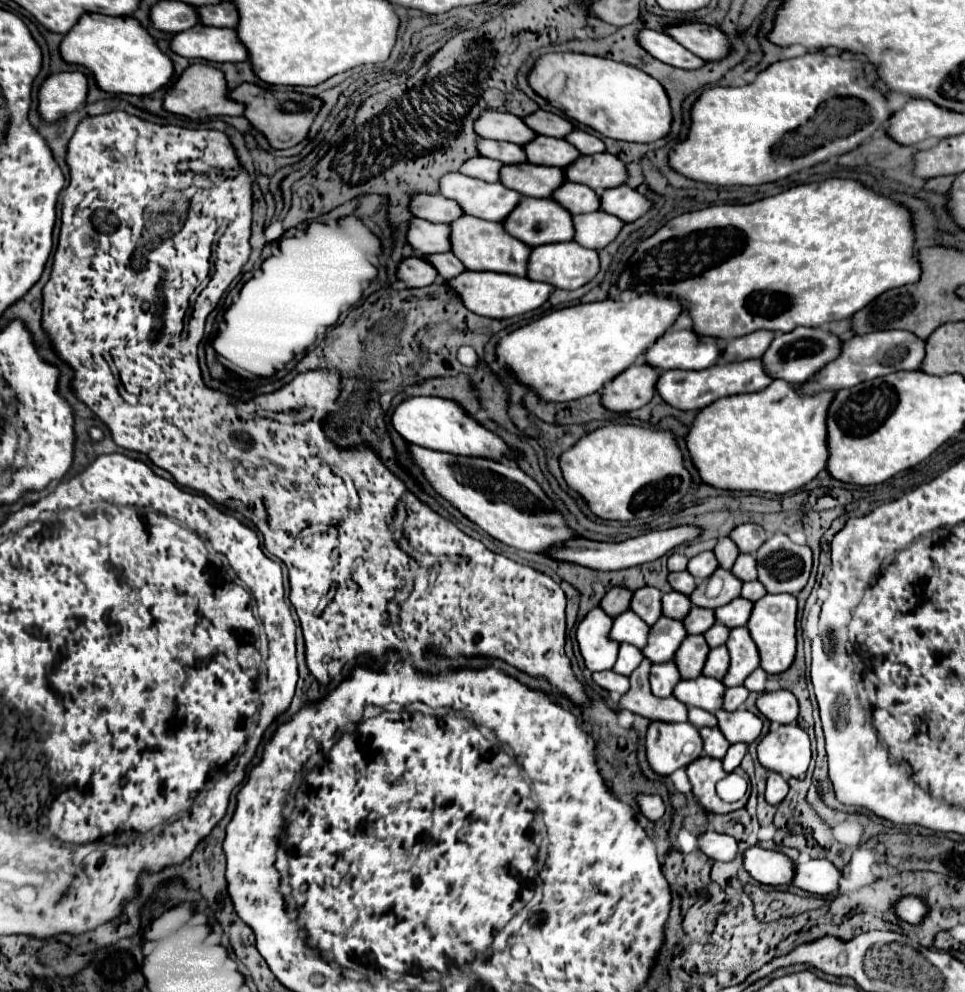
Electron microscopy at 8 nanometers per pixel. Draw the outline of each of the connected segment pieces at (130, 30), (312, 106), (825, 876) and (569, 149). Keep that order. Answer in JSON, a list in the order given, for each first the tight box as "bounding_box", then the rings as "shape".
[{"bounding_box":[59,14,173,96],"shape":[[[83,14],[63,36],[59,52],[67,64],[87,68],[93,74],[95,84],[109,94],[145,96],[159,90],[173,78],[171,60],[157,48],[147,30],[129,16],[111,18],[103,14]]]},{"bounding_box":[229,84,321,150],"shape":[[[241,84],[235,90],[229,92],[229,98],[233,98],[235,102],[245,104],[245,118],[253,124],[253,128],[257,128],[271,144],[271,148],[275,150],[283,150],[283,148],[293,148],[295,144],[299,144],[307,132],[309,126],[315,118],[315,114],[321,108],[321,100],[295,92],[295,90],[273,90],[273,88],[259,88],[255,84]]]},{"bounding_box":[791,860,841,894],"shape":[[[807,860],[795,862],[795,878],[791,886],[797,886],[811,894],[831,894],[839,890],[841,872],[829,860]]]},{"bounding_box":[523,136,581,166],"shape":[[[535,136],[535,140],[527,142],[523,146],[527,154],[527,162],[531,164],[543,164],[543,166],[569,166],[573,160],[577,160],[581,154],[575,146],[571,146],[567,140],[561,138],[549,138],[549,136]]]}]

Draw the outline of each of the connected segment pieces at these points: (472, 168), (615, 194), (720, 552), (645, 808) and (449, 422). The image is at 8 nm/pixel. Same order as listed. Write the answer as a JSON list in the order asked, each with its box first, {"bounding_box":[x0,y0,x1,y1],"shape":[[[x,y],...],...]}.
[{"bounding_box":[459,156,503,182],"shape":[[[475,156],[469,158],[467,162],[463,162],[463,170],[459,170],[461,174],[467,174],[471,178],[479,178],[485,182],[497,182],[499,180],[499,168],[503,164],[491,158],[483,158],[483,156]]]},{"bounding_box":[601,184,651,222],"shape":[[[625,184],[605,190],[601,194],[601,202],[603,202],[603,212],[617,216],[623,222],[633,222],[651,208],[651,202],[645,196],[641,196],[639,192],[631,190]]]},{"bounding_box":[713,536,739,570],"shape":[[[725,536],[725,538],[721,538],[721,540],[717,542],[717,546],[713,548],[713,554],[715,554],[717,562],[719,562],[719,568],[731,570],[735,558],[739,556],[739,550],[735,548],[735,542]]]},{"bounding_box":[639,796,665,820],"shape":[[[639,796],[639,806],[641,806],[641,812],[649,818],[649,820],[659,820],[665,812],[665,804],[659,796]]]},{"bounding_box":[391,398,507,460],"shape":[[[407,398],[403,400],[391,416],[393,428],[411,444],[439,450],[439,452],[451,452],[451,454],[465,454],[465,456],[481,456],[481,458],[493,458],[499,460],[507,454],[507,444],[485,430],[481,424],[471,420],[465,410],[453,402],[443,398]]]}]

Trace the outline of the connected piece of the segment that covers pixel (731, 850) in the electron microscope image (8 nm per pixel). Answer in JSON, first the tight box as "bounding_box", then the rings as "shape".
{"bounding_box":[697,832,737,862],"shape":[[[703,832],[697,838],[697,848],[711,860],[731,862],[737,854],[737,840],[719,832]]]}

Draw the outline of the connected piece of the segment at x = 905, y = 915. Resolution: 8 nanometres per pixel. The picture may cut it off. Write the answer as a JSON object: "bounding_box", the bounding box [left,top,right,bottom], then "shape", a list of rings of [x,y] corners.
{"bounding_box":[897,896,927,922],"shape":[[[915,896],[901,898],[897,904],[897,916],[905,922],[921,922],[925,912],[927,912],[925,902],[921,898],[915,898]]]}

